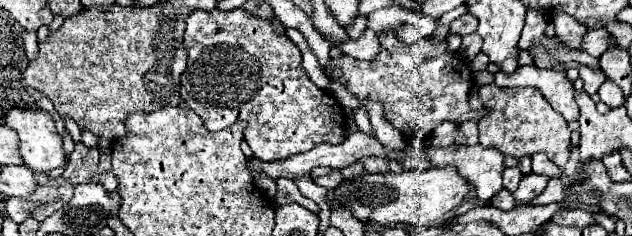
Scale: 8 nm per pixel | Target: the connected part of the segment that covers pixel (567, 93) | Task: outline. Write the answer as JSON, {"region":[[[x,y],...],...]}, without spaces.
{"region":[[[532,65],[516,67],[514,73],[498,71],[496,85],[500,87],[516,87],[516,85],[534,85],[538,87],[554,111],[558,111],[566,121],[578,119],[578,103],[574,99],[574,87],[566,79],[564,71],[544,71]]]}

